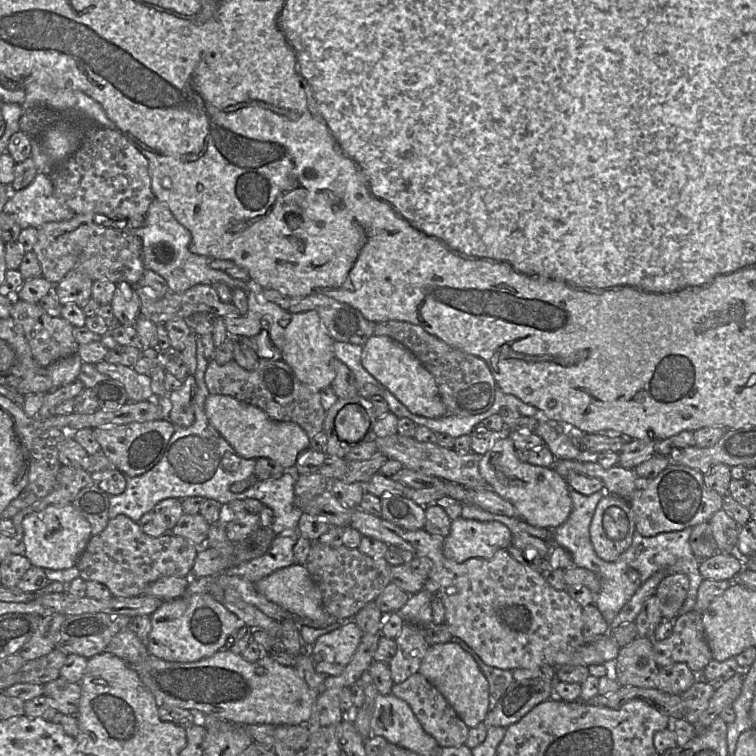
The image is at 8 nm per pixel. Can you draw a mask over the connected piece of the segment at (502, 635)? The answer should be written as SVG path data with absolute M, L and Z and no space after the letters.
M355 509L350 522L350 527L357 530L362 536L373 538L382 541L389 546L401 547L410 551L414 557L426 557L430 560L430 572L425 581L424 588L428 590L433 597L439 597L445 608L446 624L452 636L463 640L469 647L473 649L476 655L487 665L499 668L502 670L515 669L534 669L543 665L550 665L555 668L564 666L565 657L571 655L577 648L586 644L583 637L583 607L579 605L566 590L556 590L553 588L543 574L525 564L515 560L507 551L507 549L498 550L491 558L471 558L462 563L457 563L447 559L443 552L444 537L432 535L424 528L419 530L406 530L390 521L384 520L381 517L376 517L360 509Z

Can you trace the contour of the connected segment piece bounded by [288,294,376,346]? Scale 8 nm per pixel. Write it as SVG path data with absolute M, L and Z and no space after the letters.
M321 294L303 297L289 309L290 313L314 310L333 341L363 346L373 336L375 324L348 304Z

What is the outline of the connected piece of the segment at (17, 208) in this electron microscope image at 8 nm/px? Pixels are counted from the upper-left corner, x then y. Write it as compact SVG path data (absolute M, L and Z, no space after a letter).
M39 172L24 189L10 190L3 213L13 216L22 229L39 229L45 223L69 220L75 216L75 213L55 196L49 175Z

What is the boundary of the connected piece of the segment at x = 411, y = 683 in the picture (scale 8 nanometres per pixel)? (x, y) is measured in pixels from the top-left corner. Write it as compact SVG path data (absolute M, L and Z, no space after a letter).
M419 672L404 682L392 686L391 694L405 701L412 709L424 731L432 736L440 747L465 745L469 727L458 716L445 697Z

